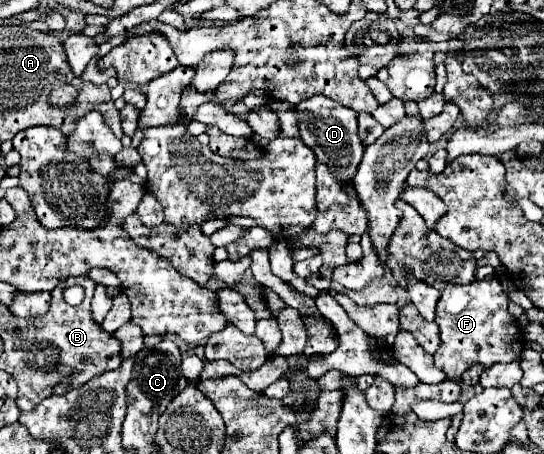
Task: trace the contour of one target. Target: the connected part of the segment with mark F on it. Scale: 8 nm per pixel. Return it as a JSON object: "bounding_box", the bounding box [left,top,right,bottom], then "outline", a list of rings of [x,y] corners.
{"bounding_box":[433,275,525,379],"outline":[[[493,275],[483,281],[473,281],[469,285],[449,283],[437,303],[435,323],[441,331],[441,347],[433,355],[435,365],[451,379],[459,379],[461,373],[475,363],[491,367],[495,363],[509,363],[519,359],[525,349],[523,333],[515,317],[509,315],[507,305],[509,299],[501,283]]]}

